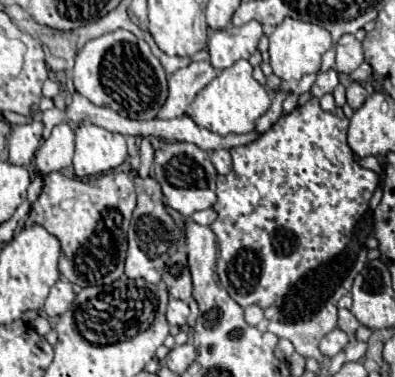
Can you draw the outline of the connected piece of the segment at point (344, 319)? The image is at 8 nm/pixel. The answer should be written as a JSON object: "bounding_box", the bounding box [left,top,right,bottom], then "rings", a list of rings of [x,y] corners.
{"bounding_box":[337,309,359,337],"rings":[[[339,309],[339,325],[337,325],[341,331],[345,331],[349,337],[355,335],[357,327],[359,327],[359,321],[351,315],[351,311],[347,309]]]}

